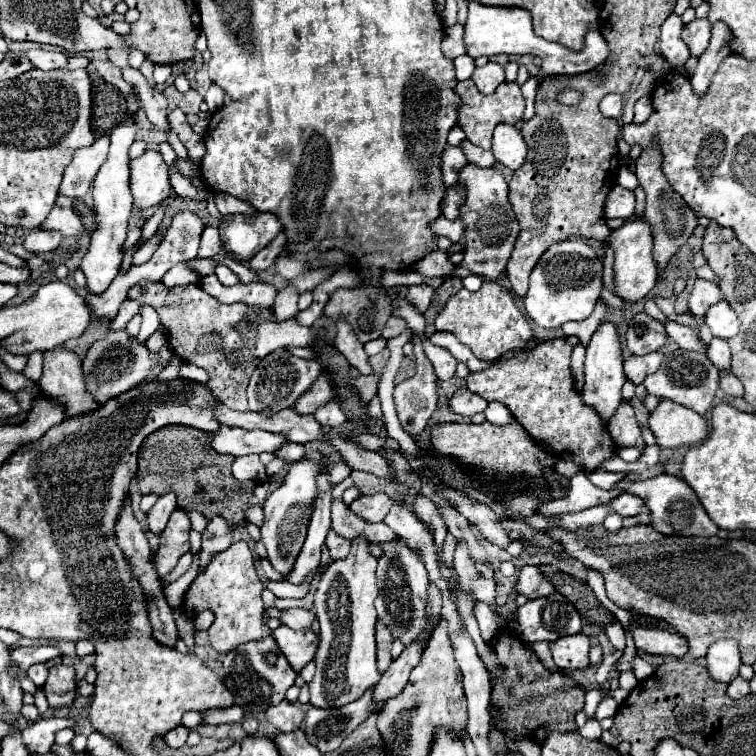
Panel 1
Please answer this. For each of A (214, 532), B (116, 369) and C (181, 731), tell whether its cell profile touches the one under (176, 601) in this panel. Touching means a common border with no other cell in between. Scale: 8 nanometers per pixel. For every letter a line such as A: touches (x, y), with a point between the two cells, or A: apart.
A: touches (199, 561)
B: apart
C: apart

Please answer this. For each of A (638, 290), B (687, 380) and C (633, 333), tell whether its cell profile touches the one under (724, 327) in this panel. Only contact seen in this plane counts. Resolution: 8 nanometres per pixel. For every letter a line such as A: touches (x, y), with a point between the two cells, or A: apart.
A: apart
B: apart
C: apart

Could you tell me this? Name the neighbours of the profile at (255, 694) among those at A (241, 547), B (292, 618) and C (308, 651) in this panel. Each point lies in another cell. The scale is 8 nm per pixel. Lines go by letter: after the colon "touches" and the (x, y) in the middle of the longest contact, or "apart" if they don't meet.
A: touches (254, 640)
B: apart
C: touches (282, 653)

